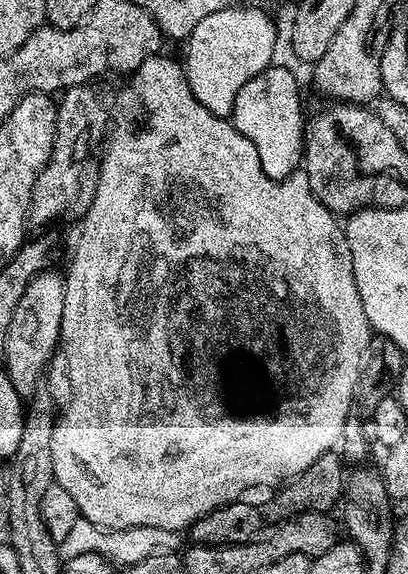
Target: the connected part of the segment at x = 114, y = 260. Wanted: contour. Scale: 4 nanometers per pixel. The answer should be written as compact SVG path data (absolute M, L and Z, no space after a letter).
M158 53L148 58L131 75L132 90L144 109L144 123L137 130L129 134L120 134L116 139L109 141L103 147L100 160L100 175L98 176L98 188L94 192L94 200L90 208L84 213L80 226L80 239L76 242L76 251L72 254L72 263L66 269L64 280L64 307L62 308L62 324L60 325L59 345L64 350L64 362L68 365L68 386L72 389L72 395L68 398L68 407L63 407L62 413L57 417L54 428L54 440L50 444L50 456L54 456L54 482L55 485L66 488L74 504L78 504L80 516L95 526L103 526L106 530L129 530L130 528L166 528L167 530L187 531L202 516L214 512L219 506L227 506L235 502L247 490L255 486L268 486L271 482L275 484L291 480L297 474L301 474L310 464L318 460L318 456L329 453L339 443L346 427L349 425L348 414L353 413L352 397L354 396L354 384L358 384L358 364L362 364L362 352L366 352L366 344L374 337L374 331L368 325L366 312L362 308L362 296L358 296L358 288L354 280L354 264L350 256L350 244L344 235L344 227L341 219L327 210L321 202L316 199L310 188L310 180L302 172L286 176L282 181L274 180L262 172L262 164L258 160L258 148L242 136L236 127L227 118L214 116L190 92L188 78L184 74L183 65L172 58L164 58L163 53Z

